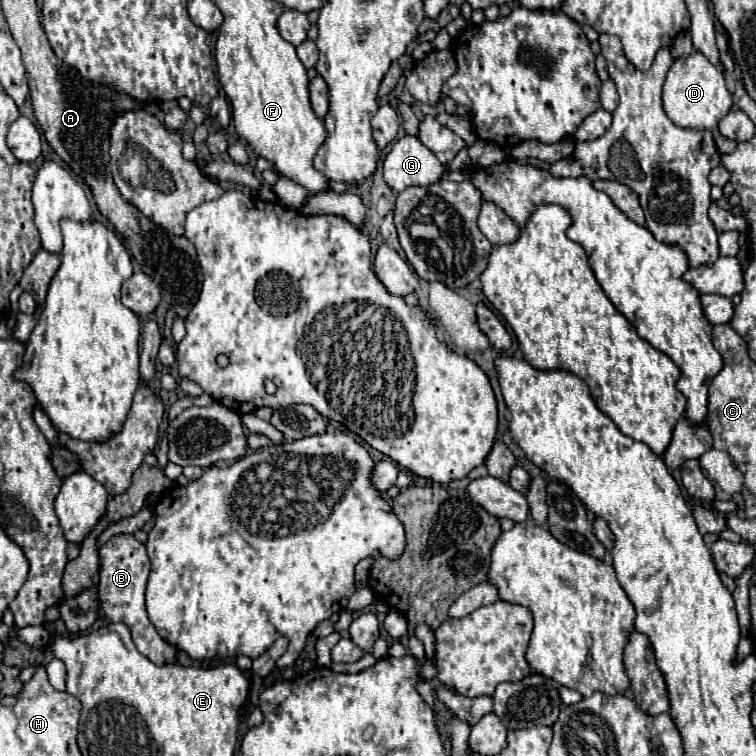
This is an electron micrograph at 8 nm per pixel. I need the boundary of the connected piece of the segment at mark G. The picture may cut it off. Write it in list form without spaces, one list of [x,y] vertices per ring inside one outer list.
[[[406,134],[384,158],[384,180],[396,192],[408,186],[430,186],[438,182],[444,172],[450,172],[448,164],[442,164],[418,136]]]

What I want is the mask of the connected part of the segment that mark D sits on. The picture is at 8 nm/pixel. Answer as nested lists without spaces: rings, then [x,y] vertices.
[[[692,52],[686,58],[674,60],[664,82],[662,98],[664,98],[664,112],[680,128],[714,130],[718,122],[732,108],[732,94],[726,88],[722,70],[718,70],[704,54],[698,54],[698,52]]]

